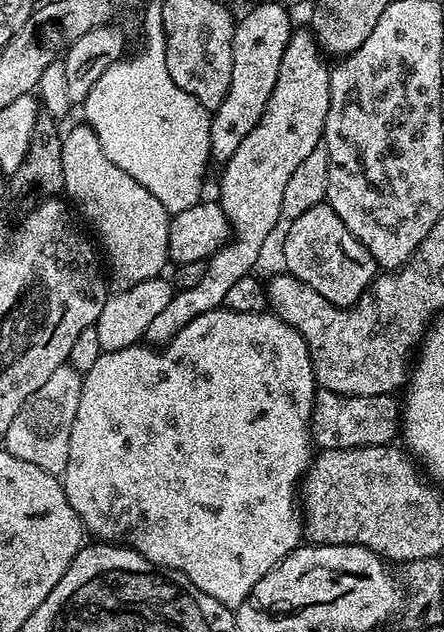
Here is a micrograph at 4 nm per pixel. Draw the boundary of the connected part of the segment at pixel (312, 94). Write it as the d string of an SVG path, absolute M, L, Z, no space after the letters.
M291 32L288 47L284 47L284 59L280 63L280 75L276 75L276 87L272 87L272 99L260 115L260 123L252 127L244 143L236 147L236 155L221 166L222 178L218 181L216 200L228 219L232 236L221 249L209 257L204 276L196 287L178 289L174 298L152 318L145 340L151 346L161 347L171 341L196 315L204 315L225 306L226 296L232 286L255 272L254 264L270 237L270 232L283 220L282 204L288 179L292 179L296 167L304 158L323 144L322 132L328 119L330 102L330 71L327 58L313 32Z

